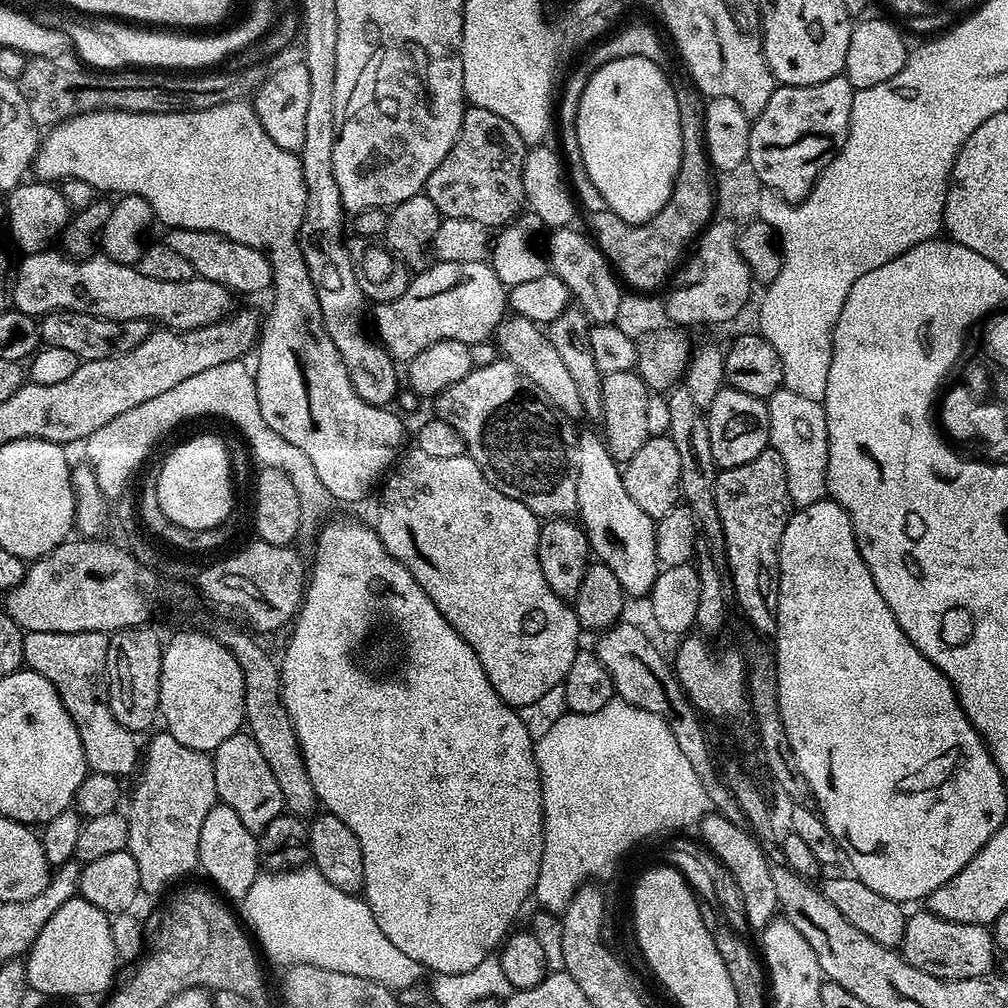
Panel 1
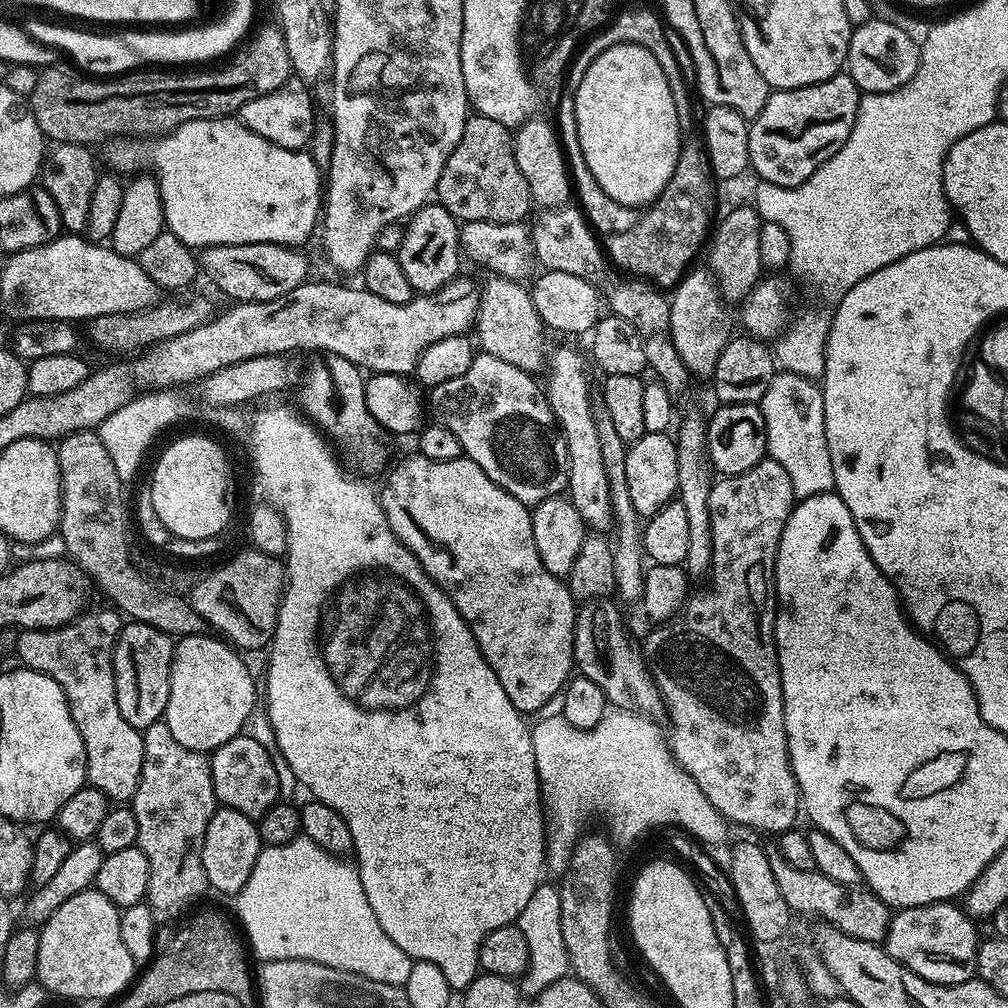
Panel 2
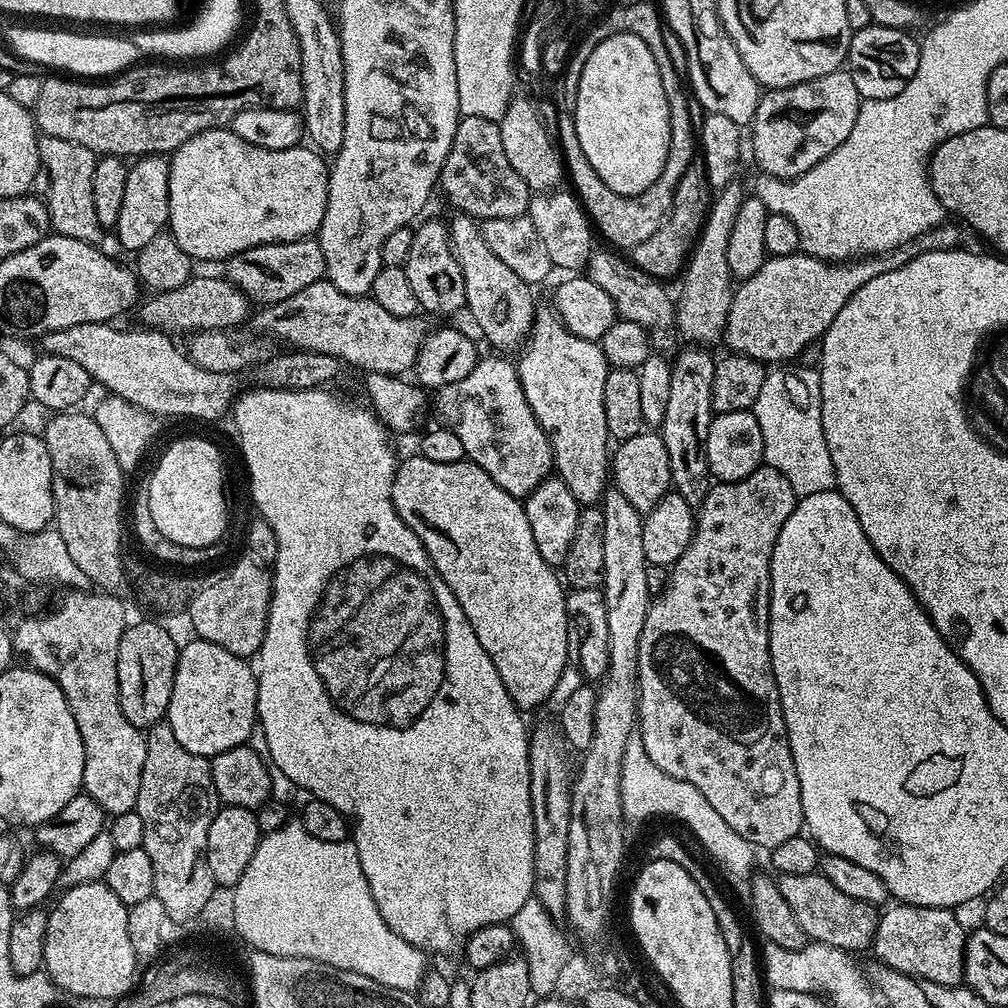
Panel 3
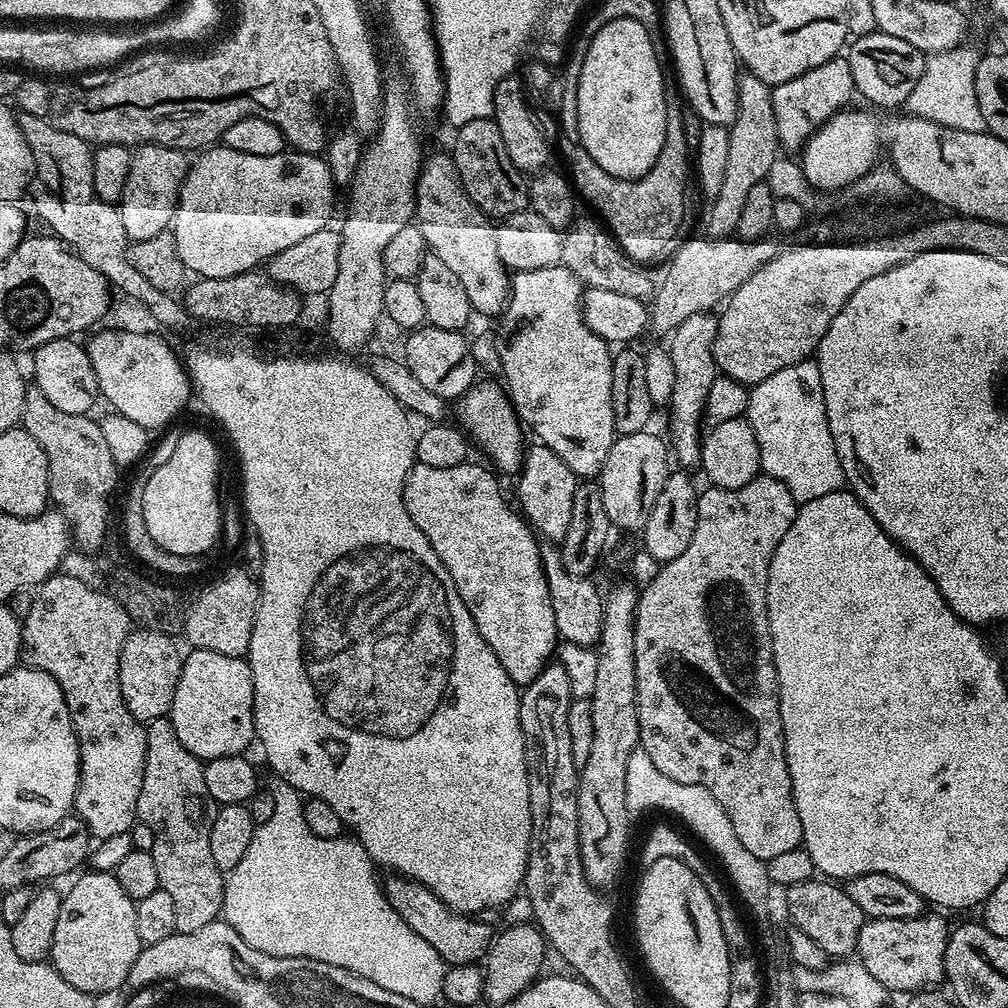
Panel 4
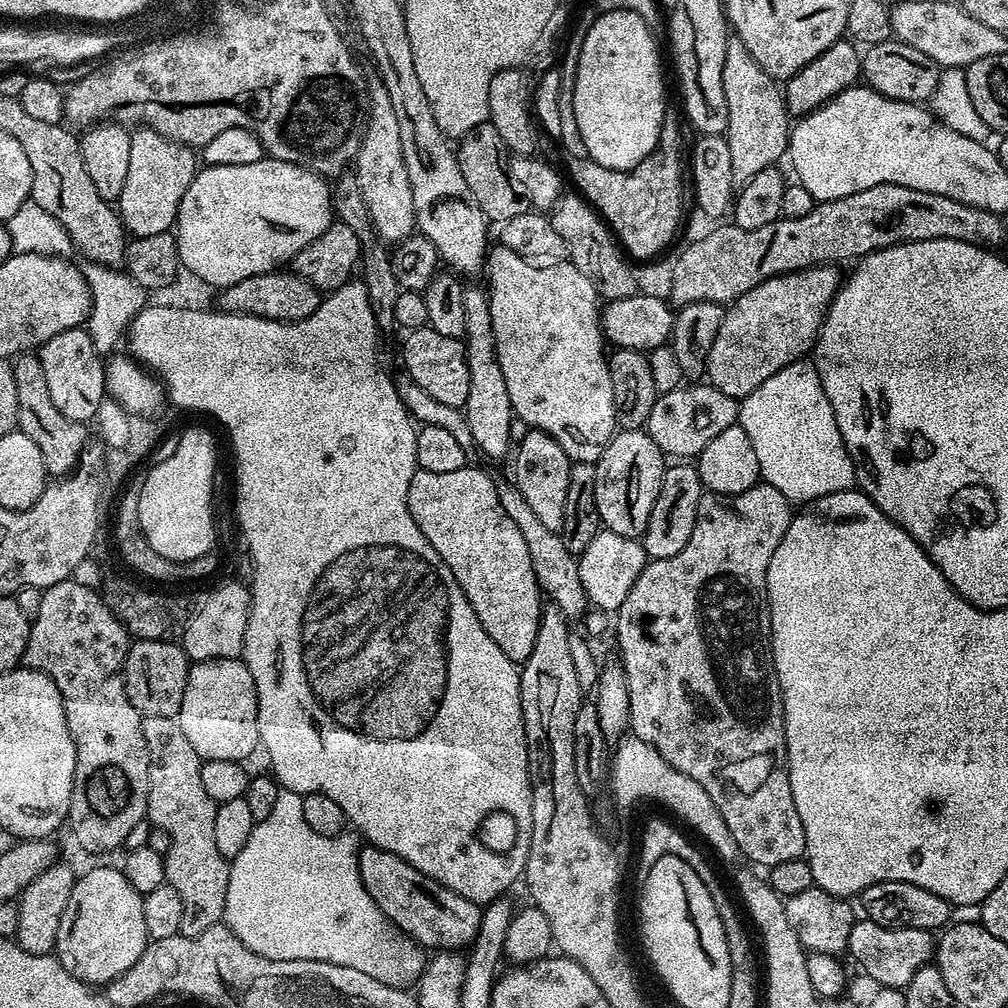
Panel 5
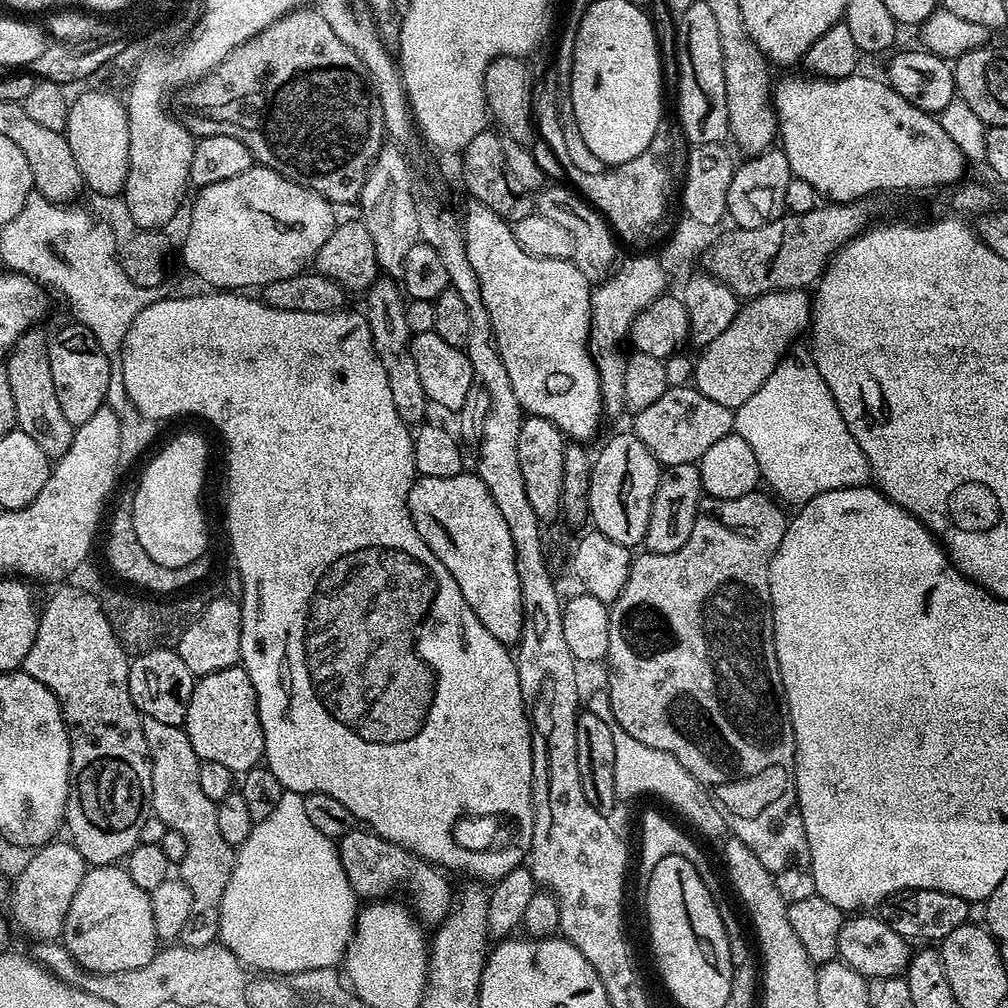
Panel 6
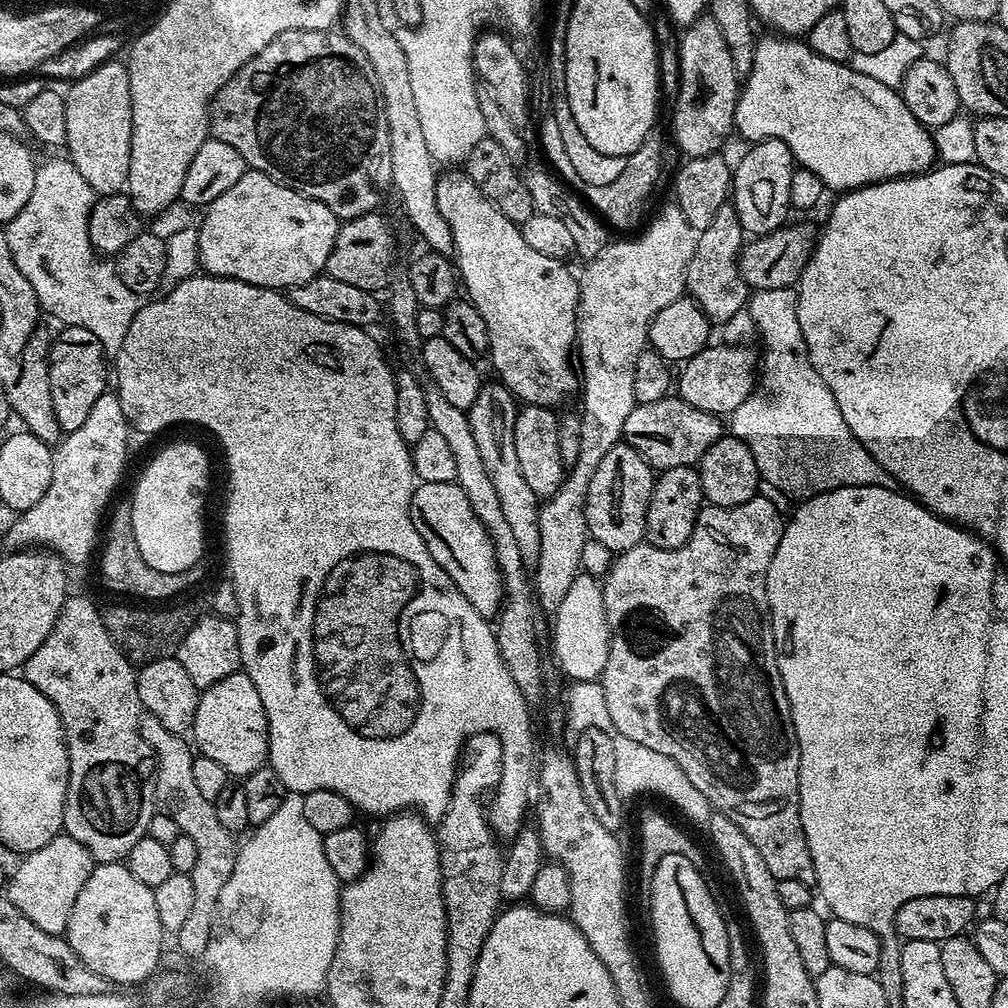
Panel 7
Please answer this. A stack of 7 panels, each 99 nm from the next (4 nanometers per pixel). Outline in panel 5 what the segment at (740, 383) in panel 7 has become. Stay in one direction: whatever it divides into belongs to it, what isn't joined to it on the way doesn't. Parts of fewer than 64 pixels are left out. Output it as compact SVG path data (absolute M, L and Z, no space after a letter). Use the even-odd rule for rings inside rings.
M832 264L772 276L727 305L722 326L708 355L707 379L722 394L749 396L782 366L803 360L816 347L824 315L842 283Z

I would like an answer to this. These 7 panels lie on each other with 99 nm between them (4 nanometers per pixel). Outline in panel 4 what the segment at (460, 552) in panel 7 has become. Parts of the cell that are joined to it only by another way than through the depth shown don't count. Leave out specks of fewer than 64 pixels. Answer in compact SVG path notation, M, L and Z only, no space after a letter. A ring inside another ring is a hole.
M465 462L449 468L413 463L412 469L408 472L408 477L404 479L404 505L414 522L414 526L418 526L418 530L422 530L422 534L430 542L434 554L438 554L442 566L450 574L450 578L458 590L466 610L470 610L470 618L474 618L474 626L478 626L478 634L482 634L482 638L490 646L490 650L494 650L498 662L504 667L510 679L517 686L526 686L531 680L538 678L538 674L544 669L545 664L553 659L552 651L556 648L556 640L558 641L556 622L554 620L554 606L550 602L550 586L546 582L546 574L540 561L541 545L536 544L536 540L538 541L537 533L533 531L523 515L513 505L512 509L504 501L504 496L500 493L500 484L495 480L497 477L487 467L484 469L482 465L472 463Z

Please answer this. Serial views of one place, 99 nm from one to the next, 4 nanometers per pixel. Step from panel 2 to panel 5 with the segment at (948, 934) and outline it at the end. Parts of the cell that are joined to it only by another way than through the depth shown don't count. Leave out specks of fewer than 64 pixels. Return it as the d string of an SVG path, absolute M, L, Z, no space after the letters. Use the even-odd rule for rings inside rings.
M867 918L850 930L848 952L861 964L863 975L885 988L903 989L934 956L934 936L923 928L887 928Z

